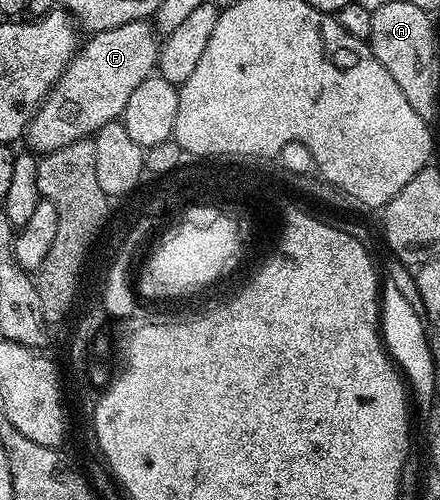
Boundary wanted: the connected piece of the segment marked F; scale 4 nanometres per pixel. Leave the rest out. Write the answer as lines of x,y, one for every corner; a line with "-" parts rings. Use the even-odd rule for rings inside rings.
146,20
100,30
87,42
85,39
58,83
34,111
24,135
24,142
31,146
27,147
42,156
50,154
73,142
89,139
105,122
121,119
136,84
155,73
159,49
159,35

